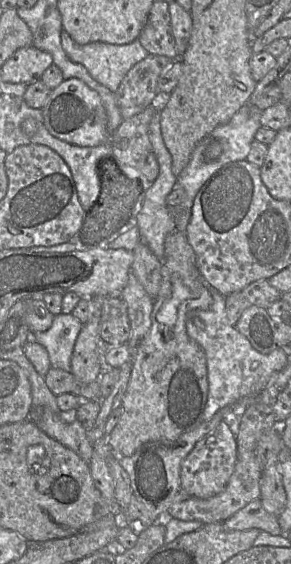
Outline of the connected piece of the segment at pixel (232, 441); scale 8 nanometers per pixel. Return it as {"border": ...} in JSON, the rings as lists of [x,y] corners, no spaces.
{"border":[[[223,420],[215,429],[202,437],[183,460],[180,471],[182,493],[200,499],[211,498],[221,493],[233,475],[238,459],[237,441],[232,423]]]}

